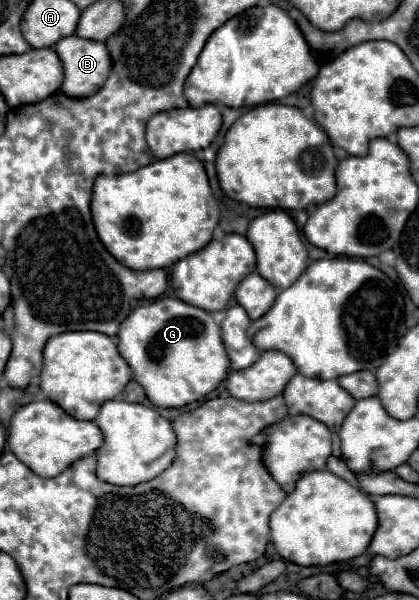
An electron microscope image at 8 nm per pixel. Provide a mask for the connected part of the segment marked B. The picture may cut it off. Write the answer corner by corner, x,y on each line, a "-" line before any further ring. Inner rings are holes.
63,37
55,45
57,55
63,61
65,81
61,93
73,99
85,99
95,95
111,69
111,57
105,45
99,41
81,41
81,37

